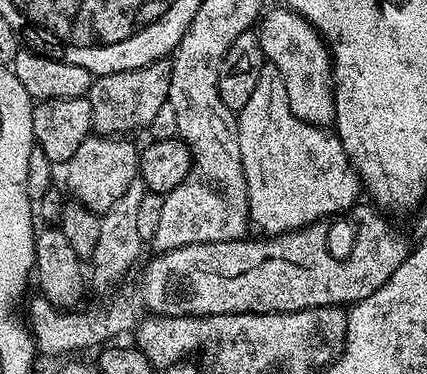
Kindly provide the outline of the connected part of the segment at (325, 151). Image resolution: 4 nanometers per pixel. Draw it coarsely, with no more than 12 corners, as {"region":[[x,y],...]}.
{"region":[[266,62],[236,113],[249,222],[296,232],[362,199],[337,135]]}

